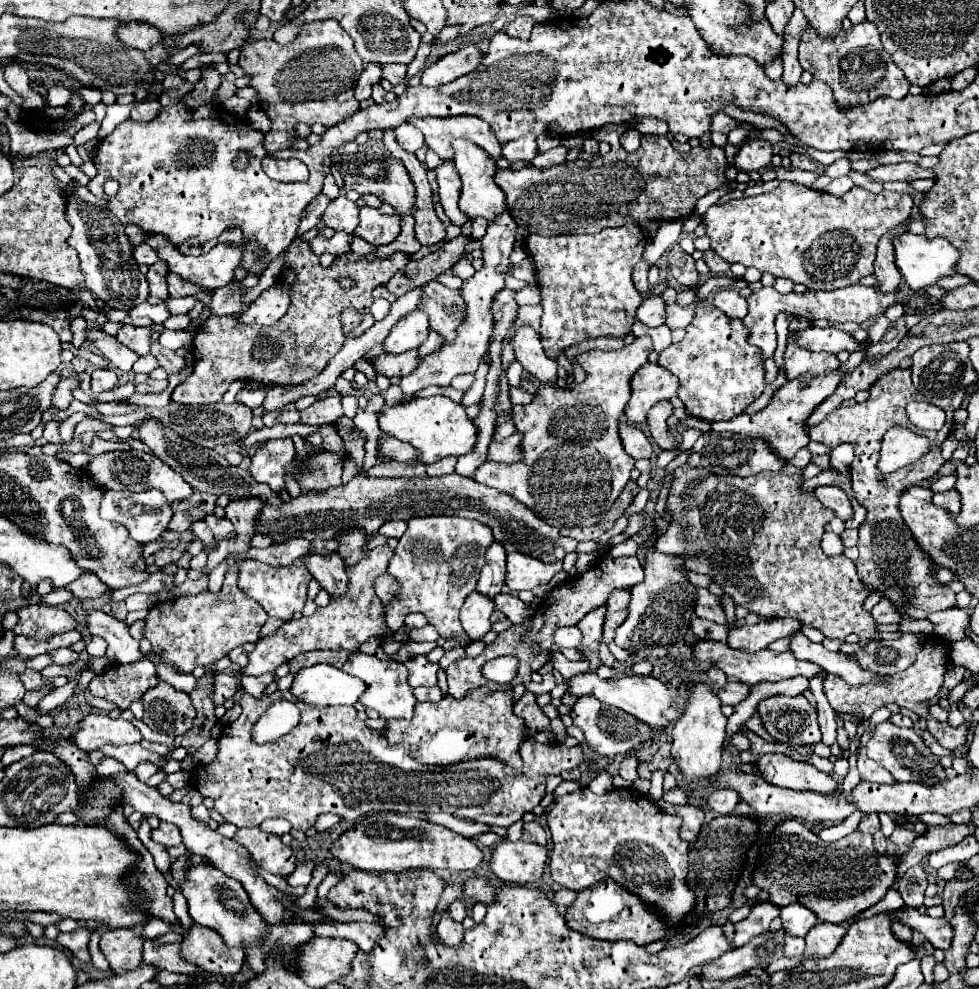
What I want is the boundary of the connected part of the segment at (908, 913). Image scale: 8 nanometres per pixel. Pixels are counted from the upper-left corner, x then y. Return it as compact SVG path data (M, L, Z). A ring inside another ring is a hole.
M904 907L902 911L890 911L888 917L892 921L900 921L904 925L908 925L910 929L922 933L936 949L948 949L950 941L952 941L952 927L944 921L944 919L932 919L930 915L922 915L918 913L918 909L910 909Z

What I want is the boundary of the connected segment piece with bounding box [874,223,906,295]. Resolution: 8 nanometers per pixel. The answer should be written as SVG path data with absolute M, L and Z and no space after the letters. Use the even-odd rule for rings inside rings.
M904 223L894 227L894 231L888 231L878 241L878 251L876 251L876 261L874 261L874 277L876 277L874 289L884 293L884 295L896 291L900 281L902 281L902 275L900 275L898 267L894 267L894 249L890 247L890 239L894 235L900 235L902 231L906 231Z

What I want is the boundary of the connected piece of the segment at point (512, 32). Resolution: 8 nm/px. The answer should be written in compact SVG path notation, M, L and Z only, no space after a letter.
M518 17L518 19L514 19L512 23L508 23L506 35L518 37L518 39L526 41L526 39L530 39L530 31L532 31L534 25L536 25L536 21L530 21L528 17Z

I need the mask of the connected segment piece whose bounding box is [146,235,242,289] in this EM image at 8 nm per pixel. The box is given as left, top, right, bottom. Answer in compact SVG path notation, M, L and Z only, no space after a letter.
M150 235L146 243L158 251L158 257L166 261L172 273L178 273L182 275L182 279L190 279L192 283L198 283L208 289L218 289L230 283L234 279L234 269L242 263L240 245L218 243L210 253L204 253L200 257L188 257L178 253L172 243L160 243Z

